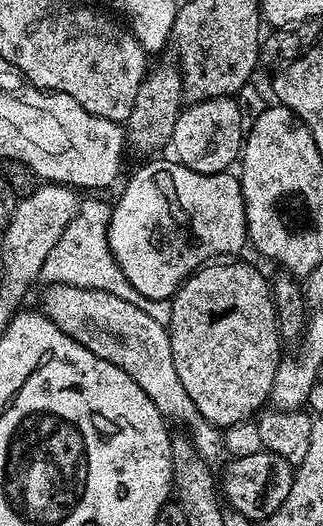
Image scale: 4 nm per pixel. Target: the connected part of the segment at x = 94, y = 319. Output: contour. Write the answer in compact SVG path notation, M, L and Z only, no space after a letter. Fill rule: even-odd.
M50 284L43 290L42 311L50 318L50 322L54 322L54 326L58 326L58 330L74 338L74 342L86 346L86 350L98 358L126 370L126 374L130 374L130 378L134 378L134 382L146 390L146 398L158 406L165 421L173 425L192 424L192 444L205 463L212 466L215 460L225 459L221 429L198 414L198 406L190 402L190 394L186 394L182 378L178 378L178 370L174 370L174 354L170 350L170 338L165 325L154 322L154 318L150 318L150 314L138 306L102 290L86 290L65 284Z

